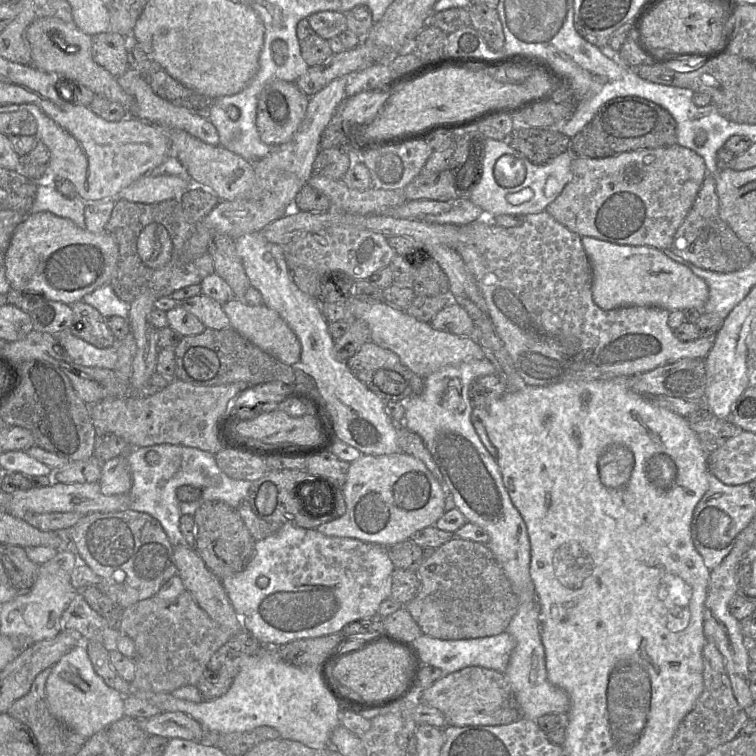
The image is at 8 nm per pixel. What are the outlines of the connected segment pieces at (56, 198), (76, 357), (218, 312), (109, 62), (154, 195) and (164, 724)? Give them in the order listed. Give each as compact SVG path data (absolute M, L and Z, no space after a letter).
M47 179L38 183L36 198L30 213L51 212L56 216L70 219L78 227L86 229L85 206L86 202L80 197L63 196Z
M71 326L69 329L62 330L52 335L54 335L75 363L87 367L114 370L118 359L117 344L108 348L97 348L73 335Z
M199 294L178 302L178 304L195 315L206 328L221 330L230 327L230 320L222 304L206 295Z
M113 32L92 36L92 55L97 64L113 76L123 75L129 68L125 37Z
M145 175L124 188L116 198L143 204L179 200L189 190L189 185L188 181L174 175Z
M161 712L153 717L138 720L150 736L205 741L203 726L184 712Z

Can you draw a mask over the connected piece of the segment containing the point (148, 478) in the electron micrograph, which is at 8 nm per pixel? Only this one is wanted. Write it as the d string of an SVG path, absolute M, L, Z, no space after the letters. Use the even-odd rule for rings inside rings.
M156 444L132 448L127 454L127 461L132 474L132 486L128 492L129 509L145 512L156 518L173 546L185 544L179 527L182 515L193 516L201 504L208 500L223 501L237 508L253 484L251 481L230 478L218 467L215 455L188 446ZM183 486L201 489L200 498L194 501L180 501L176 492Z

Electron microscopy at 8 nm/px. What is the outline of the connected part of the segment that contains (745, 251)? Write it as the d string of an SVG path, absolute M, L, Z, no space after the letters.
M707 174L704 178L690 211L674 235L670 249L695 266L717 273L743 270L754 258L749 247L720 217L719 199L713 175Z

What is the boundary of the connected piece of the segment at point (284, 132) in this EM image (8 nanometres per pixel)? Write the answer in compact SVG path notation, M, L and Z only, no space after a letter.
M276 80L268 84L257 108L260 139L269 146L290 141L305 117L309 99L293 82Z

